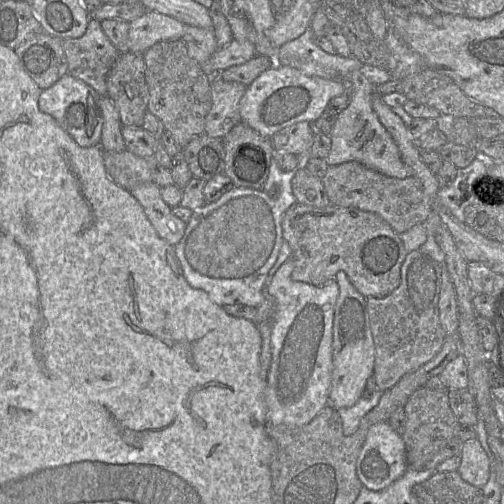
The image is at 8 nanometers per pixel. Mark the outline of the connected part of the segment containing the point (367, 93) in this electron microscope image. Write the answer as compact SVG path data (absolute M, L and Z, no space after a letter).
M359 70L352 71L344 82L350 95L348 106L340 112L330 132L331 150L326 157L329 166L346 162L358 162L381 174L398 179L413 176L412 169L402 160L399 149L390 133L385 129L372 108L376 86Z

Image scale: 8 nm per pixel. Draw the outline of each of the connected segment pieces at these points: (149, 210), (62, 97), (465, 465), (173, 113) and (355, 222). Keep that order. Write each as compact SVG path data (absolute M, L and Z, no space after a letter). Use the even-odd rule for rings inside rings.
M153 182L139 184L130 193L138 200L158 235L171 245L178 243L186 222L176 217L161 197L160 187Z
M66 73L54 85L42 90L39 109L55 119L55 121L81 147L98 145L101 140L103 121L98 110L101 96L84 81Z
M477 438L462 444L461 463L457 472L466 482L479 488L489 480L491 461Z
M182 39L161 41L143 53L147 86L147 111L163 124L181 147L204 134L206 117L211 109L211 80L199 62L189 56Z
M298 202L290 206L286 212L284 213L282 219L282 230L283 230L283 238L289 244L291 249L291 255L289 259L294 260L294 268L291 273L291 278L294 281L305 282L308 284L312 284L315 286L323 286L325 283L334 280L337 272L343 271L347 275L349 281L352 285L365 297L375 297L375 298L383 298L389 295L393 290L395 290L400 282L401 282L401 265L405 260L408 251L406 250L400 235L396 233L392 227L384 221L380 216L362 211L356 208L345 208L338 206L328 206L328 207L312 207L308 205L303 205Z

